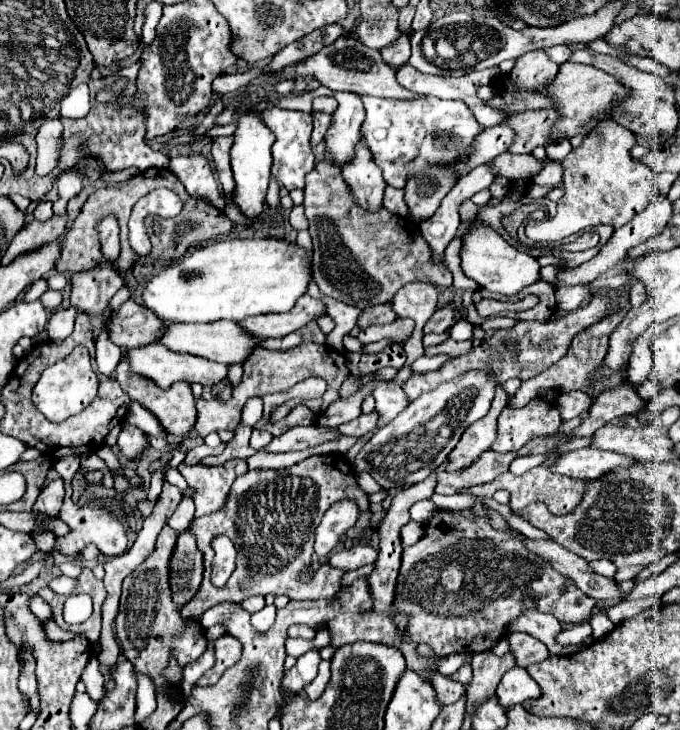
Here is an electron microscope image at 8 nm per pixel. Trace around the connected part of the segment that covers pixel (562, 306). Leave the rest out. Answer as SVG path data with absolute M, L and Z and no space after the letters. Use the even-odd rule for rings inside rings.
M583 284L583 286L571 286L571 288L557 288L555 294L557 294L557 306L559 306L559 310L563 310L563 312L577 310L583 304L583 298L587 296L587 290L589 290L587 284Z

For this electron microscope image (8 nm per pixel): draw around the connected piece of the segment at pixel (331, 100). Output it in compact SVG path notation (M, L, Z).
M319 96L313 99L312 108L332 115L337 106L338 102L333 96Z

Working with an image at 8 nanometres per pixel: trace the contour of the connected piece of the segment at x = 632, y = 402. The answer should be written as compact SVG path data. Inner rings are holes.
M623 384L613 390L605 390L599 398L595 398L589 416L581 420L581 424L573 430L573 438L589 436L595 428L605 426L609 420L619 418L623 414L639 412L643 406L643 400L637 396L633 384Z

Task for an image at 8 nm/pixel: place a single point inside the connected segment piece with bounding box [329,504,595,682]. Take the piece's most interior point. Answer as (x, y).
(460, 585)

